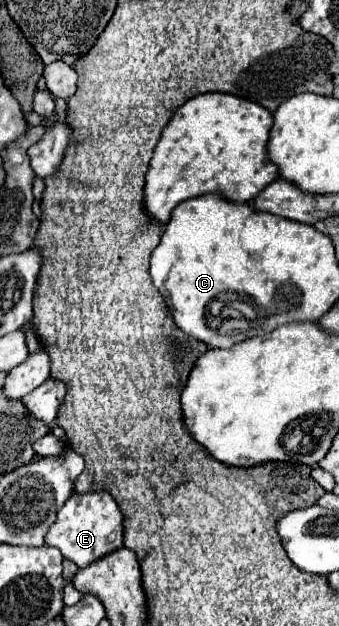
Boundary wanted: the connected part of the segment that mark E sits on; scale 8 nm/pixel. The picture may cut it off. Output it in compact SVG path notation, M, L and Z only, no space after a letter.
M92 491L86 495L72 495L64 509L60 509L52 529L46 533L44 545L56 547L66 559L76 563L80 569L92 565L94 561L110 555L122 547L122 513L106 491Z

